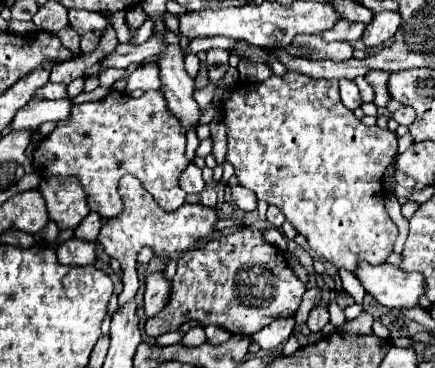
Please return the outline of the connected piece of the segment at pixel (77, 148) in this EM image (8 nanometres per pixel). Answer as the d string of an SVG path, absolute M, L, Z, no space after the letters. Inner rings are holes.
M111 89L109 95L99 101L73 105L71 115L59 121L55 131L35 147L33 167L43 179L79 179L89 209L101 217L115 217L119 209L123 209L117 185L127 173L143 183L163 211L175 211L185 203L187 195L177 183L179 175L189 165L185 145L185 129L181 121L169 113L161 91L145 91L135 99Z

